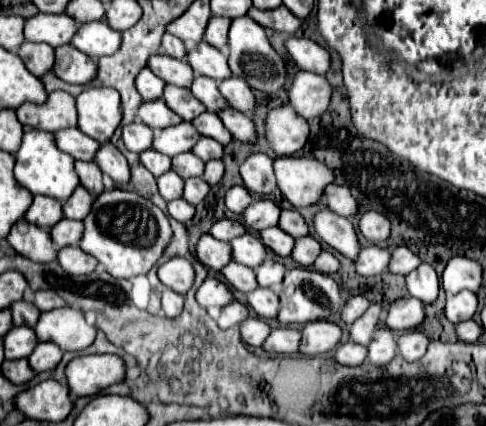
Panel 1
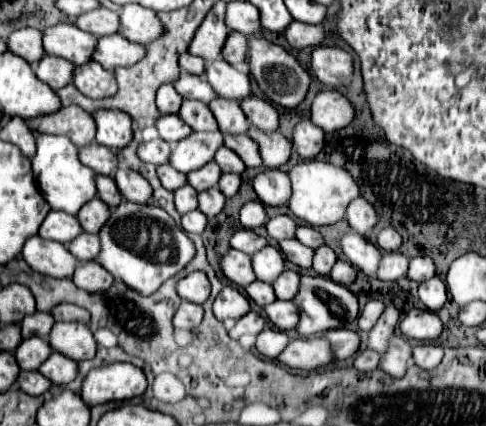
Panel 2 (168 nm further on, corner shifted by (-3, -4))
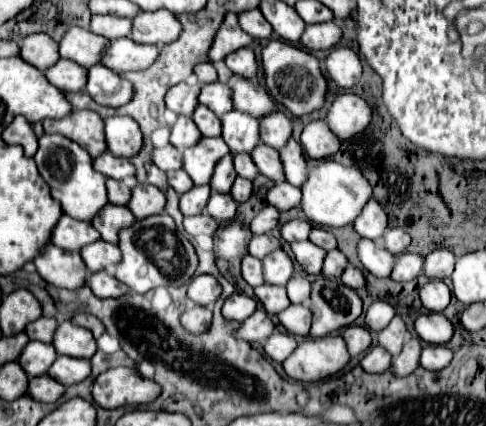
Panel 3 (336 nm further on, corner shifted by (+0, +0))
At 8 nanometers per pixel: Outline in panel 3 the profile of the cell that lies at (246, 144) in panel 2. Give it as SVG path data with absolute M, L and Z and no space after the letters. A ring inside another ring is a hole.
M258 145L254 151L252 151L252 161L256 163L256 167L260 169L262 175L266 175L268 179L272 179L274 183L280 183L280 181L286 181L284 177L284 171L280 169L280 153L268 145Z

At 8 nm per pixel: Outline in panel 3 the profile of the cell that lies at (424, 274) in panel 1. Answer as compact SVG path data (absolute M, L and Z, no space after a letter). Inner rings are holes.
M434 279L430 283L426 283L422 289L420 289L420 299L422 299L422 305L432 311L432 313L440 313L448 307L450 303L450 289L446 287L444 281L440 279Z

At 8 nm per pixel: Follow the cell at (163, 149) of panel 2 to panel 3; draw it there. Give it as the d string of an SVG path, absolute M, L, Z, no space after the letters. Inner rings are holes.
M168 145L168 147L162 147L162 149L154 149L154 155L152 155L152 161L162 169L162 171L176 171L176 169L182 169L184 161L182 161L182 153Z

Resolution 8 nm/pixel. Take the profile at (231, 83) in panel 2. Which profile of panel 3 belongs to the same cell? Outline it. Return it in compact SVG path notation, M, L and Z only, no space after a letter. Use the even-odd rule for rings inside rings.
M238 77L238 81L232 85L232 101L234 101L236 111L248 113L256 119L266 117L268 113L276 111L274 99L268 95L264 87L258 85L256 79Z

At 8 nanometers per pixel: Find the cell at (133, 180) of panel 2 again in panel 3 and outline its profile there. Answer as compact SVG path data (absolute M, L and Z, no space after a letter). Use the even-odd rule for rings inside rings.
M136 185L132 191L132 199L128 203L128 209L136 215L136 219L144 219L150 215L160 215L164 211L166 197L160 189L154 185Z

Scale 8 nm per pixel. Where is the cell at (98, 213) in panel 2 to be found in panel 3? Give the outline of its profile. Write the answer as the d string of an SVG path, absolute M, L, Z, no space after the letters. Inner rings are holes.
M106 205L98 217L92 221L92 225L100 231L102 239L116 245L120 229L124 229L124 225L130 225L132 221L136 221L136 217L132 215L132 211L128 207L118 207L118 205Z

